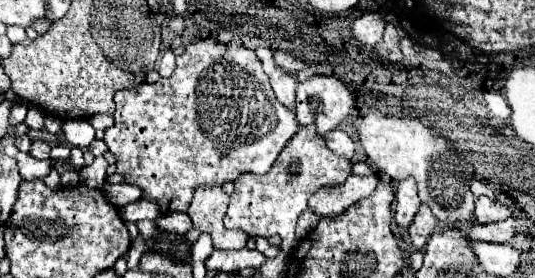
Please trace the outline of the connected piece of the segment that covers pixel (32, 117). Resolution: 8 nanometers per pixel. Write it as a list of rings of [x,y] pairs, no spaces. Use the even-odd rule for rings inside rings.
[[[32,106],[25,118],[24,123],[32,130],[41,130],[44,127],[44,113],[39,107]]]

